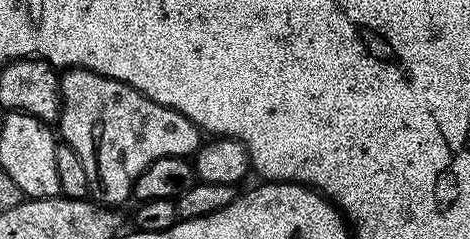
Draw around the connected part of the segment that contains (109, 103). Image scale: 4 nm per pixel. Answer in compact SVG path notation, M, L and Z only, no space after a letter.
M68 68L61 77L63 100L57 122L60 138L85 163L85 175L91 180L90 196L98 204L108 207L122 206L122 201L131 201L137 179L149 163L162 157L190 158L199 150L201 130L185 115L175 109L167 109L161 103L149 99L129 83L94 73L88 69Z

